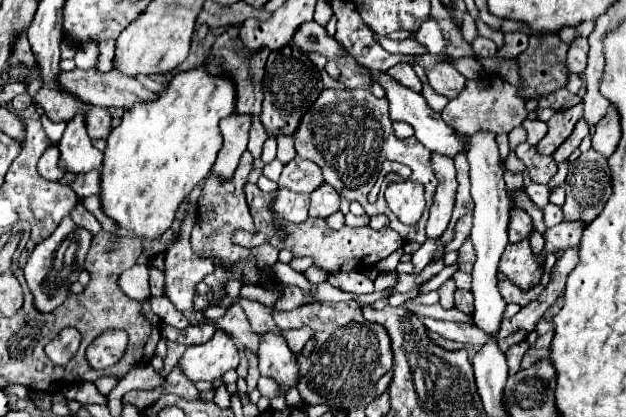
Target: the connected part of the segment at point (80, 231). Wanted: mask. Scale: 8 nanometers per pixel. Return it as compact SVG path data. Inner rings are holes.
M65 217L59 227L55 229L55 233L51 237L47 237L43 243L39 243L33 253L29 255L23 271L25 271L25 281L35 297L35 307L41 313L51 313L55 307L59 307L67 293L69 293L69 275L79 269L83 271L83 263L85 263L85 255L89 251L91 245L91 233L83 227L79 227L71 217Z

